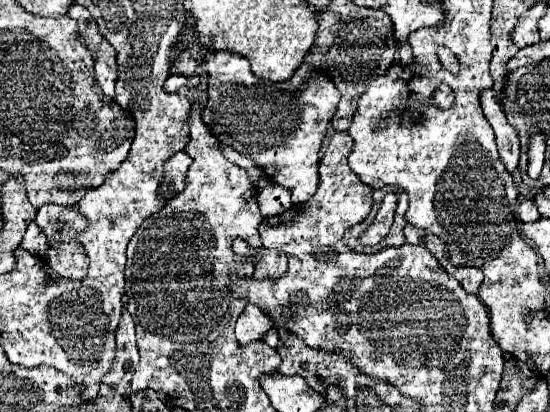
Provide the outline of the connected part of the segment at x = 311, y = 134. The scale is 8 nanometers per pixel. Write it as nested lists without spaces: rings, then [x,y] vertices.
[[[208,51],[208,53],[202,55],[202,59],[204,59],[204,69],[206,69],[208,77],[210,77],[210,81],[208,81],[208,105],[204,107],[204,115],[202,115],[202,117],[204,117],[204,123],[208,125],[210,133],[212,133],[218,141],[222,141],[222,143],[234,147],[236,151],[242,151],[242,153],[252,155],[252,157],[256,159],[256,163],[264,169],[264,173],[266,173],[270,179],[272,179],[272,177],[278,179],[278,183],[282,183],[284,187],[290,187],[290,185],[294,185],[294,183],[302,183],[302,201],[308,201],[308,199],[316,193],[316,187],[318,187],[320,145],[322,145],[322,139],[324,139],[324,135],[326,135],[326,127],[328,127],[328,123],[330,123],[330,119],[332,119],[336,107],[338,107],[338,89],[334,87],[334,83],[332,83],[330,79],[326,79],[326,75],[322,75],[320,71],[310,71],[308,65],[300,65],[300,67],[296,69],[296,73],[294,73],[288,81],[282,81],[282,83],[274,83],[274,81],[268,81],[268,79],[258,79],[258,77],[250,71],[250,65],[246,63],[246,59],[244,59],[242,55],[236,55],[234,51],[216,51],[216,53],[214,53],[214,51]]]

